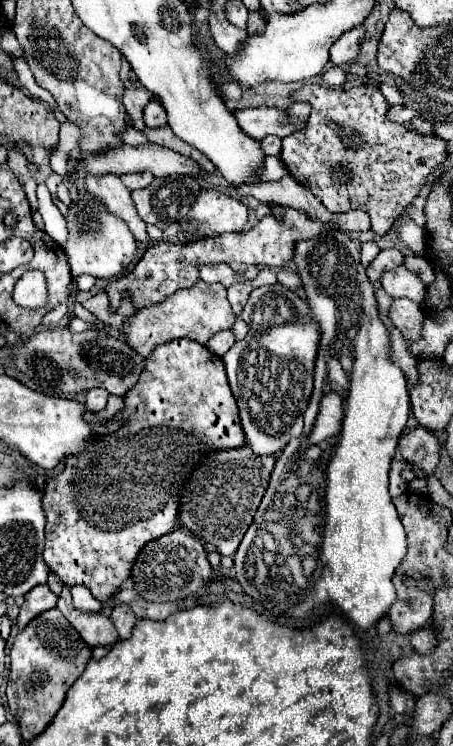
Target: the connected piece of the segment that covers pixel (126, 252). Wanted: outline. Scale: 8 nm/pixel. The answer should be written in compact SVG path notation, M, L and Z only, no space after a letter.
M85 190L79 192L77 202L71 204L69 208L67 224L69 224L71 236L69 236L69 244L65 246L65 254L67 254L73 276L91 274L95 278L109 280L109 278L117 278L133 262L137 242L133 240L129 228L125 226L121 218L105 212L105 208L97 204L97 200L89 196L89 192Z

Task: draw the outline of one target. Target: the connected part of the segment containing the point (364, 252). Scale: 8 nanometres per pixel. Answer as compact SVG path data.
M365 242L365 244L361 246L361 264L363 264L365 268L369 268L369 264L373 262L377 250L379 250L379 248L377 248L375 242Z

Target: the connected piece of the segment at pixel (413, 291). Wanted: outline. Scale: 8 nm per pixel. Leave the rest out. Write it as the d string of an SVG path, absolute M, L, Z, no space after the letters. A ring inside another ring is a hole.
M399 266L399 268L393 268L389 272L383 272L379 282L381 282L383 290L391 298L411 298L419 306L423 304L427 286L413 272L409 272L405 266Z

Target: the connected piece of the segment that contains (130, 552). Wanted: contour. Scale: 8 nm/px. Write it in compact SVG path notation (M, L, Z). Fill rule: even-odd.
M179 338L179 340L171 340L169 344L161 344L153 350L153 354L147 358L147 364L139 376L139 382L125 394L125 408L113 416L115 422L123 422L113 434L105 434L99 438L89 440L89 444L85 446L83 452L79 454L71 454L65 458L65 468L61 470L61 474L53 476L47 480L47 488L43 492L43 510L47 514L47 546L43 550L43 558L45 564L51 572L55 572L59 576L59 580L65 586L75 586L75 584L83 584L91 590L91 594L101 600L107 602L125 580L129 580L133 564L137 560L137 556L141 554L143 546L163 534L173 532L175 528L179 528L179 506L181 506L181 492L185 488L185 484L189 482L191 474L195 468L199 468L203 464L203 460L219 450L229 450L229 448L241 448L247 444L247 436L241 430L241 418L239 418L239 408L235 402L235 396L229 388L227 382L227 374L225 374L225 366L221 362L221 358L215 358L215 354L211 356L211 352L195 342L195 340L187 340L187 338Z

